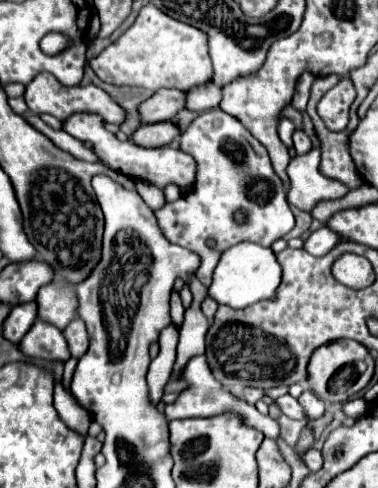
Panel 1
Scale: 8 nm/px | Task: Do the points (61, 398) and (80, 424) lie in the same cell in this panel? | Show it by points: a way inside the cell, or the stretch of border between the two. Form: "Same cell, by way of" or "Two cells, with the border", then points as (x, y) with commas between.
Same cell, by way of (68, 411)

